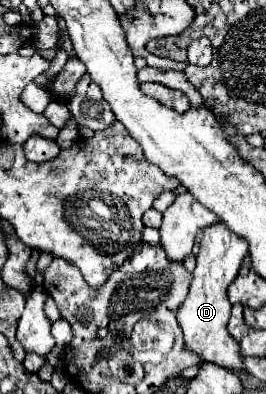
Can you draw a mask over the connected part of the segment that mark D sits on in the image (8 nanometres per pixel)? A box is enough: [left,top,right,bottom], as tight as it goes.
[176,223,248,371]

